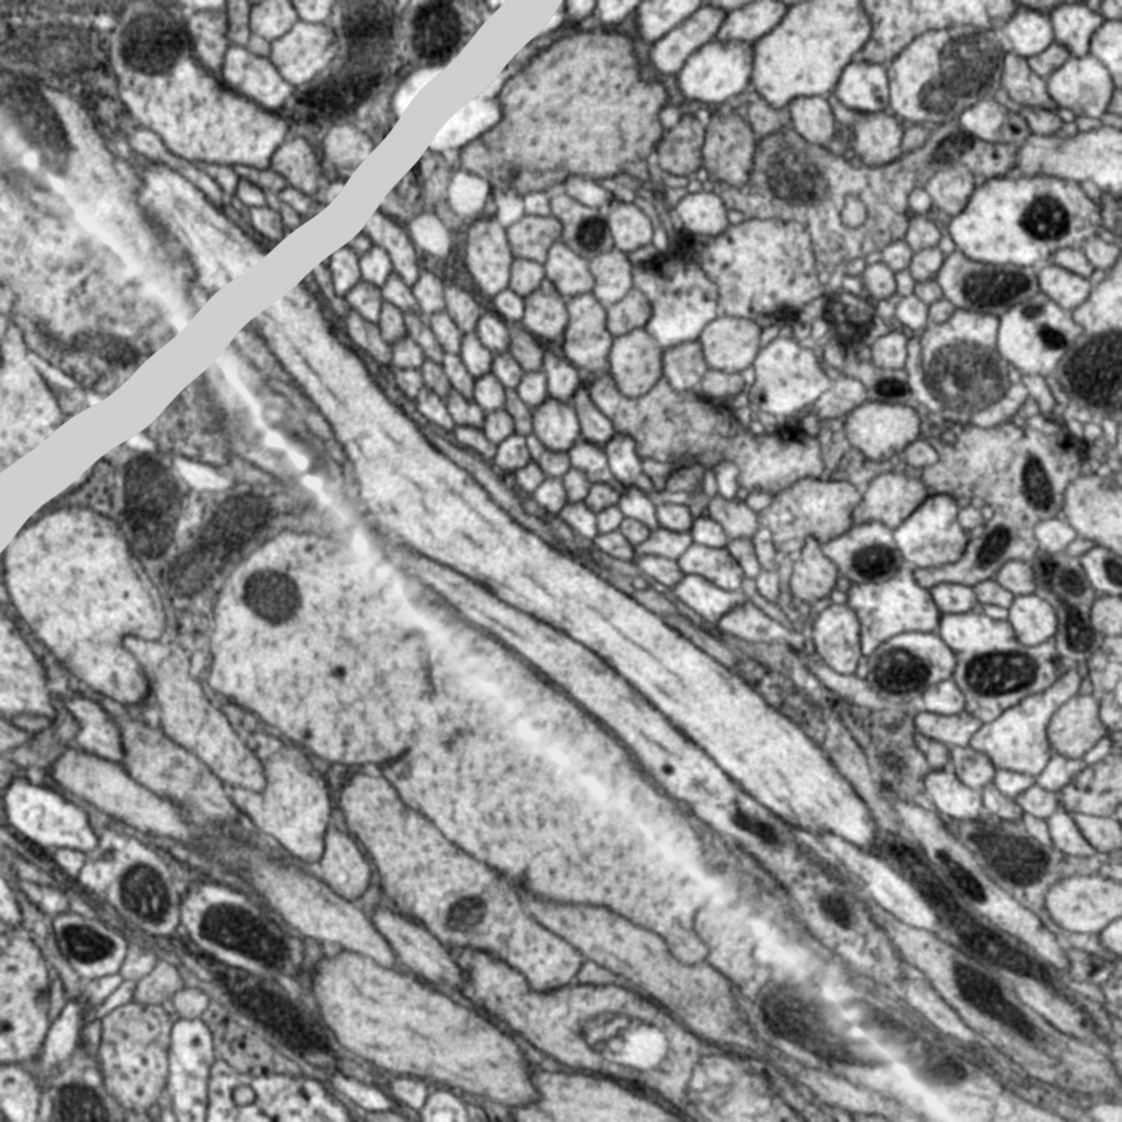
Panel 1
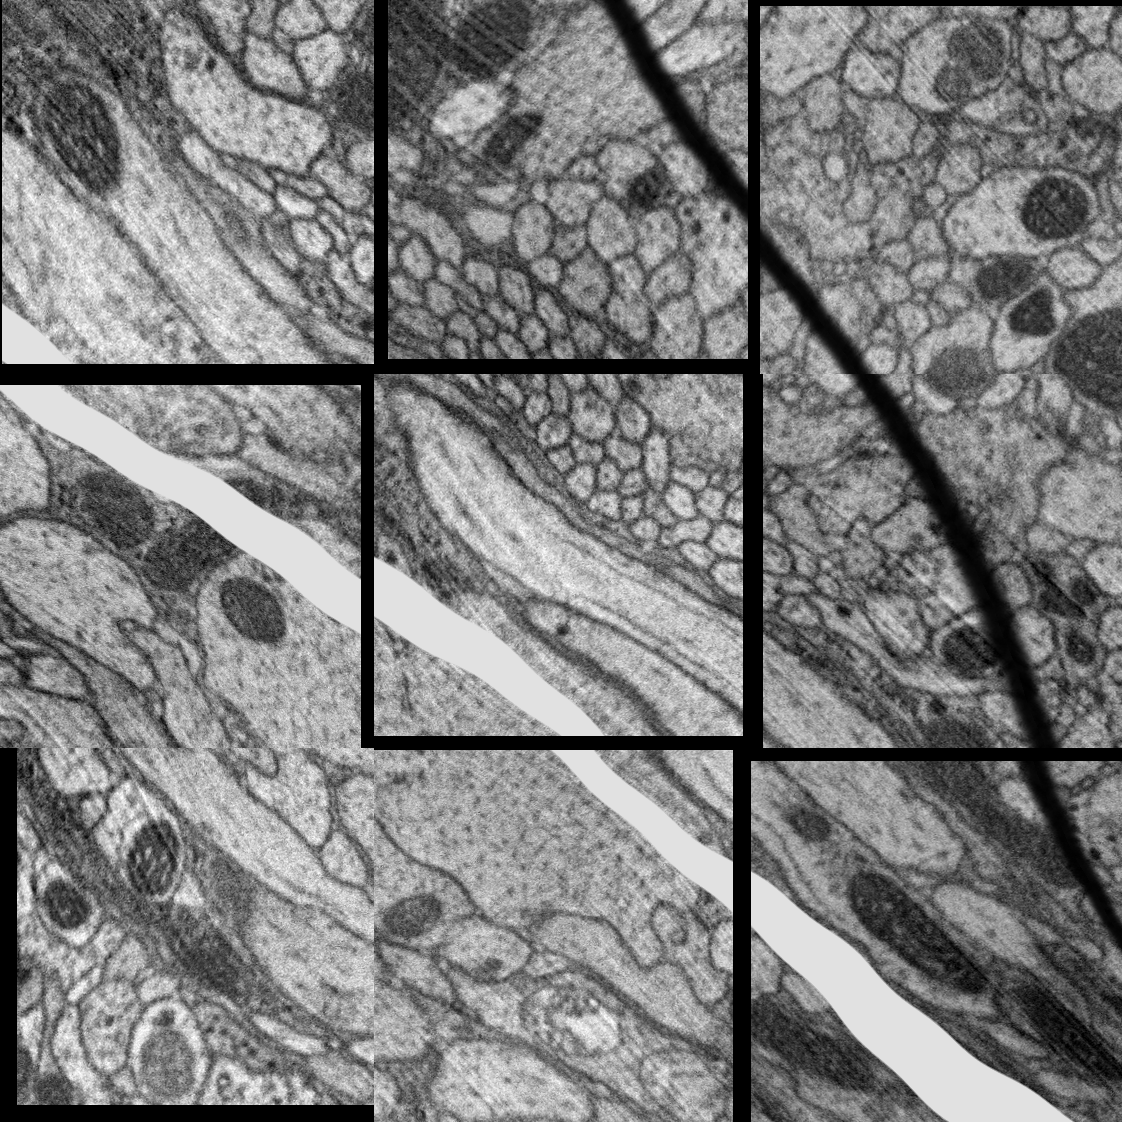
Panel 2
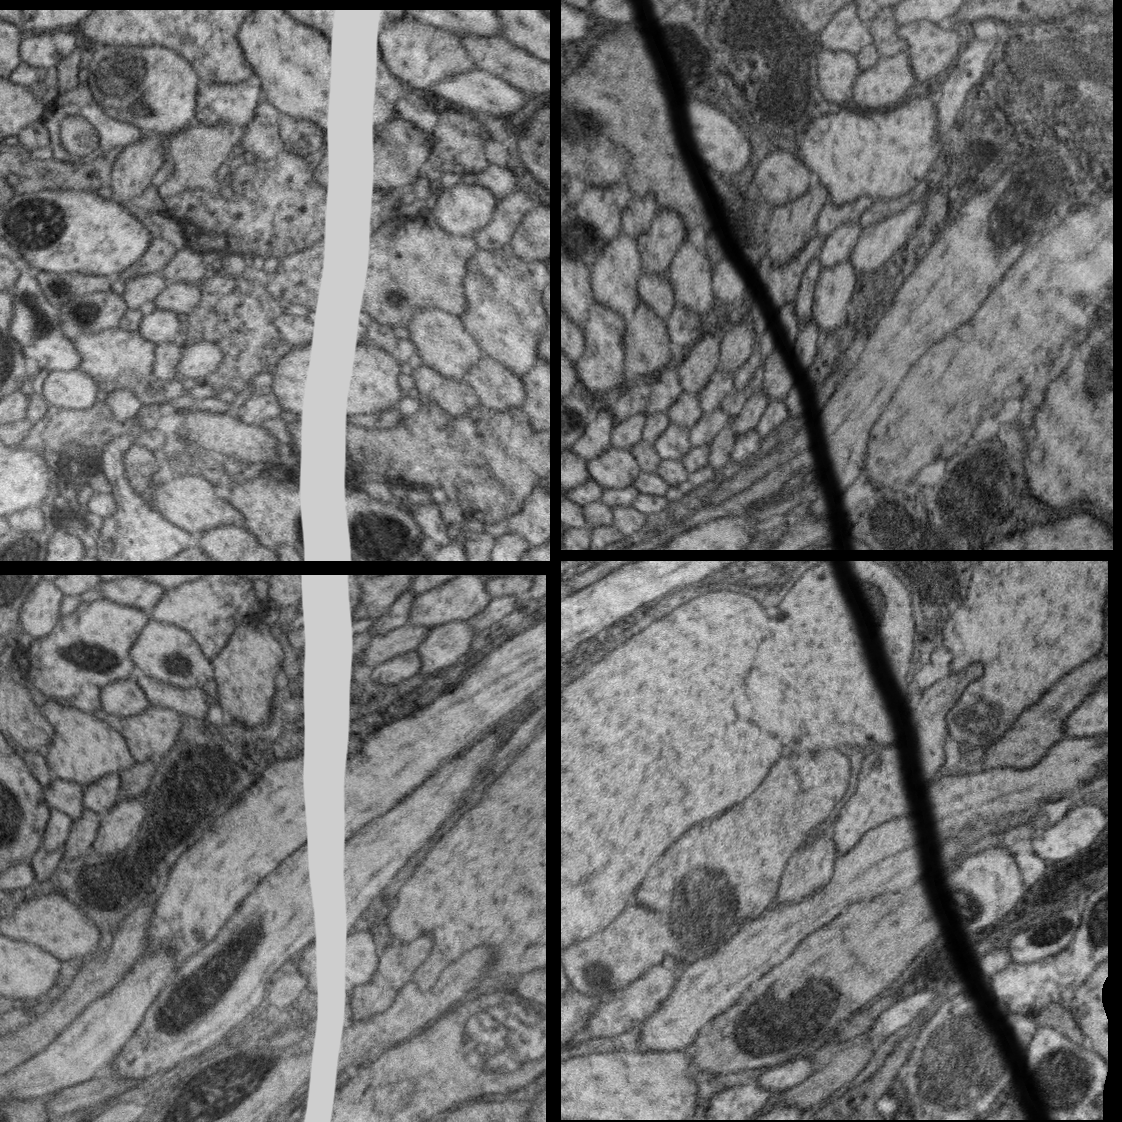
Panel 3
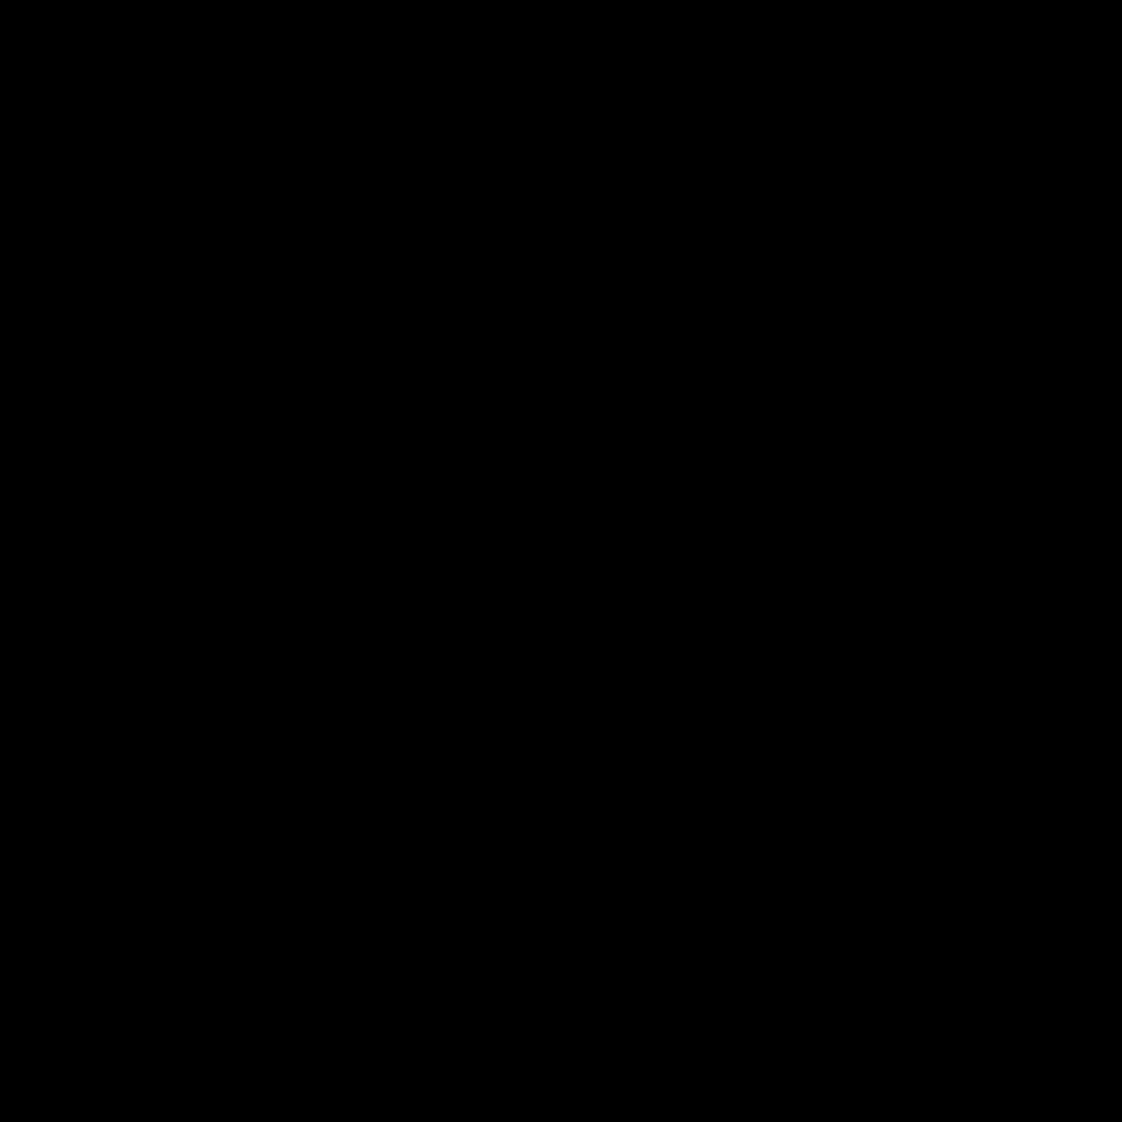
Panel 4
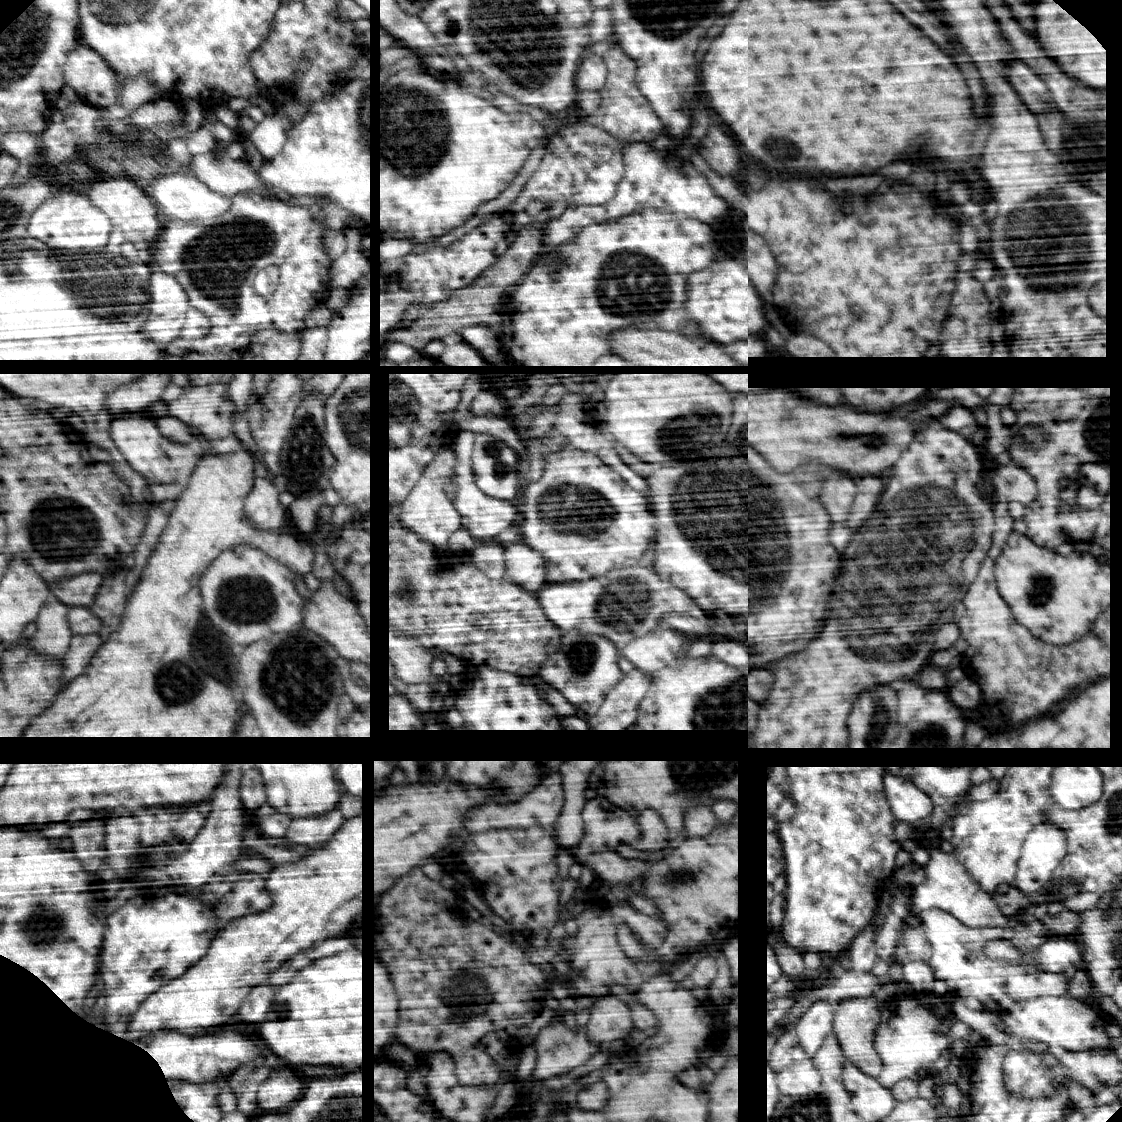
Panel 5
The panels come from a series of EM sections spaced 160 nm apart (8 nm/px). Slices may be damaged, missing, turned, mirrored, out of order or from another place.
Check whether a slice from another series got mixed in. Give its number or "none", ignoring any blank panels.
5

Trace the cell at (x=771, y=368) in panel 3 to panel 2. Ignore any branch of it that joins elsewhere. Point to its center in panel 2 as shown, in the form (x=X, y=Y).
(x=441, y=301)

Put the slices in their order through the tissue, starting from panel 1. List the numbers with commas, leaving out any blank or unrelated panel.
1, 2, 3

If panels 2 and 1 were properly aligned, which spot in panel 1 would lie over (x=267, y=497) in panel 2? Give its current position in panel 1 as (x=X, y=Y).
(x=276, y=519)

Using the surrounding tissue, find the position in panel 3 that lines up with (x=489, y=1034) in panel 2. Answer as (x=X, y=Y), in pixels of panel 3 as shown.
(x=590, y=1043)

